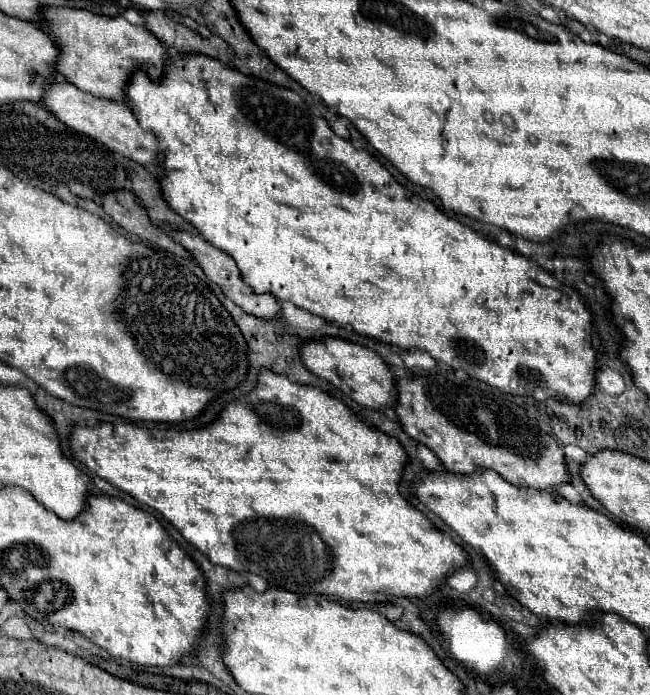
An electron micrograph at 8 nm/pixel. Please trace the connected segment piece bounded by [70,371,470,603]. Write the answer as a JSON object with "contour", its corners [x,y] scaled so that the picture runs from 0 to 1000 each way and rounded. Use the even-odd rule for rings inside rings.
{"contour":[[[403,534],[397,542],[397,557],[372,571],[357,577],[348,591],[338,597],[335,606],[323,609],[311,617],[295,620],[249,620],[249,617],[228,617],[212,614],[203,609],[157,609],[154,614],[132,614],[117,612],[111,620],[111,637],[108,637],[117,660],[129,666],[142,681],[163,689],[175,701],[194,706],[209,721],[240,732],[249,738],[280,770],[289,781],[295,781],[302,790],[308,790],[320,804],[332,813],[360,819],[360,822],[378,822],[391,827],[403,827],[415,842],[452,850],[462,856],[498,856],[498,859],[517,859],[529,865],[557,865],[557,868],[597,868],[603,859],[643,859],[652,862],[662,853],[668,853],[671,845],[686,839],[686,830],[711,819],[723,810],[720,796],[702,784],[686,767],[677,767],[665,750],[643,732],[637,732],[628,718],[615,709],[615,692],[622,672],[628,666],[628,652],[615,640],[609,629],[597,629],[578,614],[563,612],[548,600],[548,594],[526,580],[517,571],[508,571],[492,557],[474,557],[446,551],[443,542],[425,540],[418,534]]]}

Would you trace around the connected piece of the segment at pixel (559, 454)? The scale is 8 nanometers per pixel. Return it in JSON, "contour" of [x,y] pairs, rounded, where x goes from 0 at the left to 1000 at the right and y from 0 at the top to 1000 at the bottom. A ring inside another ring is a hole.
{"contour":[[[658,537],[637,545],[612,545],[612,583],[609,594],[622,612],[622,620],[640,632],[643,637],[671,649],[677,663],[695,681],[726,683],[732,675],[760,675],[778,692],[794,701],[815,701],[815,704],[837,704],[852,706],[858,698],[877,692],[877,681],[871,672],[868,649],[862,646],[858,635],[846,623],[834,623],[828,617],[825,603],[815,603],[812,594],[788,580],[778,571],[769,571],[760,563],[742,563],[726,554],[702,554],[680,540]]]}

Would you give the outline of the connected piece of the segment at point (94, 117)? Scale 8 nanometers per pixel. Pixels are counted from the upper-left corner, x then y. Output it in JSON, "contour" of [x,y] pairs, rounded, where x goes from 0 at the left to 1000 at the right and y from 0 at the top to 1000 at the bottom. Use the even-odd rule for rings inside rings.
{"contour":[[[83,119],[77,128],[71,128],[68,151],[77,163],[83,163],[95,177],[111,183],[114,188],[135,194],[154,206],[160,206],[166,214],[209,232],[218,237],[237,237],[243,232],[243,200],[234,188],[225,188],[215,183],[212,171],[206,168],[203,157],[191,145],[169,145],[154,142],[138,134],[123,131],[120,125],[108,119]]]}

